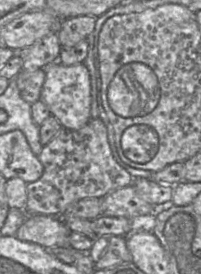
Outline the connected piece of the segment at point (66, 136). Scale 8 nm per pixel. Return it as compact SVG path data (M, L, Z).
M100 118L91 119L77 130L62 129L43 146L37 157L44 170L37 181L27 183L25 213L29 214L59 216L80 200L104 198L115 190L130 186L134 180L114 158L107 127Z

